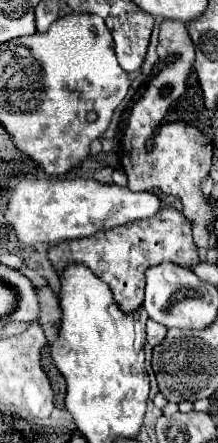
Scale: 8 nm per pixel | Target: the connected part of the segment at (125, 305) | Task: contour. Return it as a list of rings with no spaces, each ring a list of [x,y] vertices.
[[[164,207],[152,219],[138,221],[128,227],[102,231],[82,241],[64,241],[52,245],[48,251],[48,259],[58,275],[68,267],[68,263],[86,265],[96,277],[100,277],[112,289],[114,301],[124,313],[132,313],[142,305],[146,285],[144,273],[152,265],[160,265],[162,261],[174,261],[180,263],[184,269],[194,269],[194,265],[200,263],[198,247],[194,245],[190,233],[190,221],[184,217],[182,211],[174,207]]]

